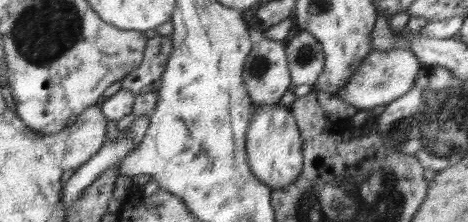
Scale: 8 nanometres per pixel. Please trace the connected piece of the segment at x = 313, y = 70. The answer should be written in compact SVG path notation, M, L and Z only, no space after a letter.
M301 30L286 44L287 68L293 86L314 85L325 67L325 52L318 40Z

